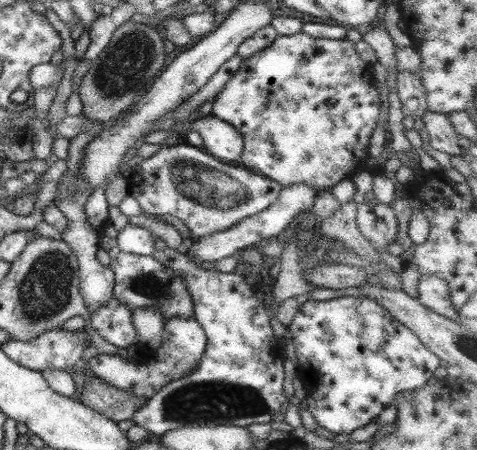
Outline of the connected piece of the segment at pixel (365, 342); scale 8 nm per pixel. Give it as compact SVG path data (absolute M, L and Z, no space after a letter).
M340 296L338 298L331 298L328 300L306 300L299 305L298 311L295 313L292 321L287 327L292 334L295 345L295 355L297 359L298 370L296 377L302 383L305 391L305 403L308 411L316 420L317 425L330 431L334 434L349 434L354 429L366 425L369 418L376 417L384 407L390 405L392 398L401 391L410 391L417 387L422 387L427 379L432 376L434 369L440 365L440 359L436 357L431 351L420 343L420 340L406 327L402 326L398 321L394 320L386 308L378 305L375 301L366 298L365 296Z

